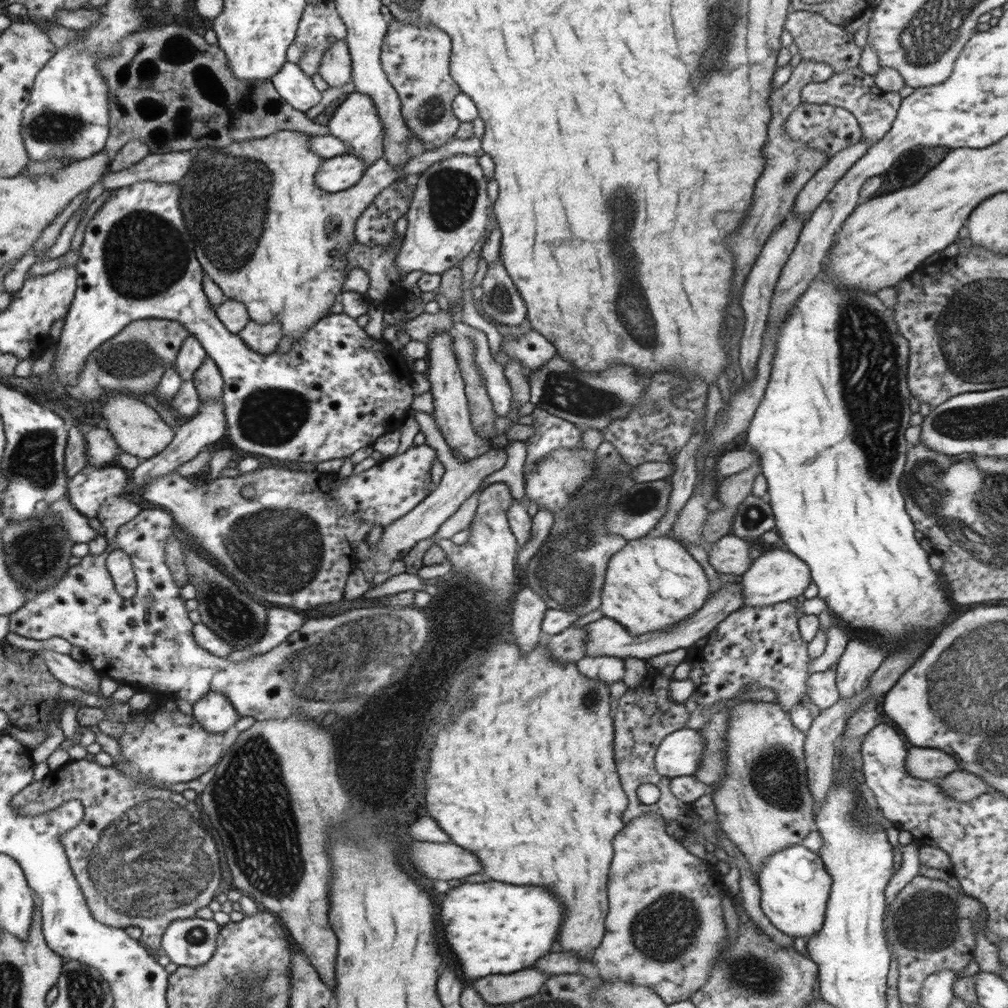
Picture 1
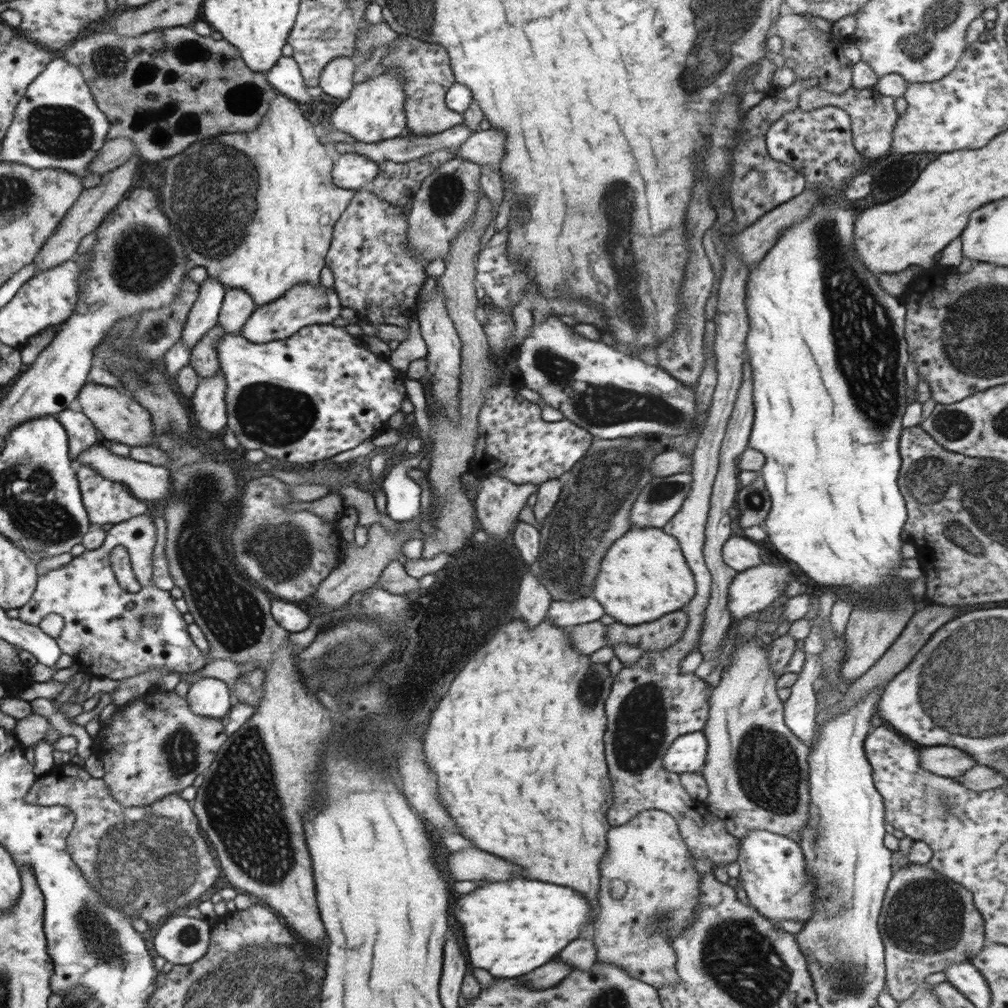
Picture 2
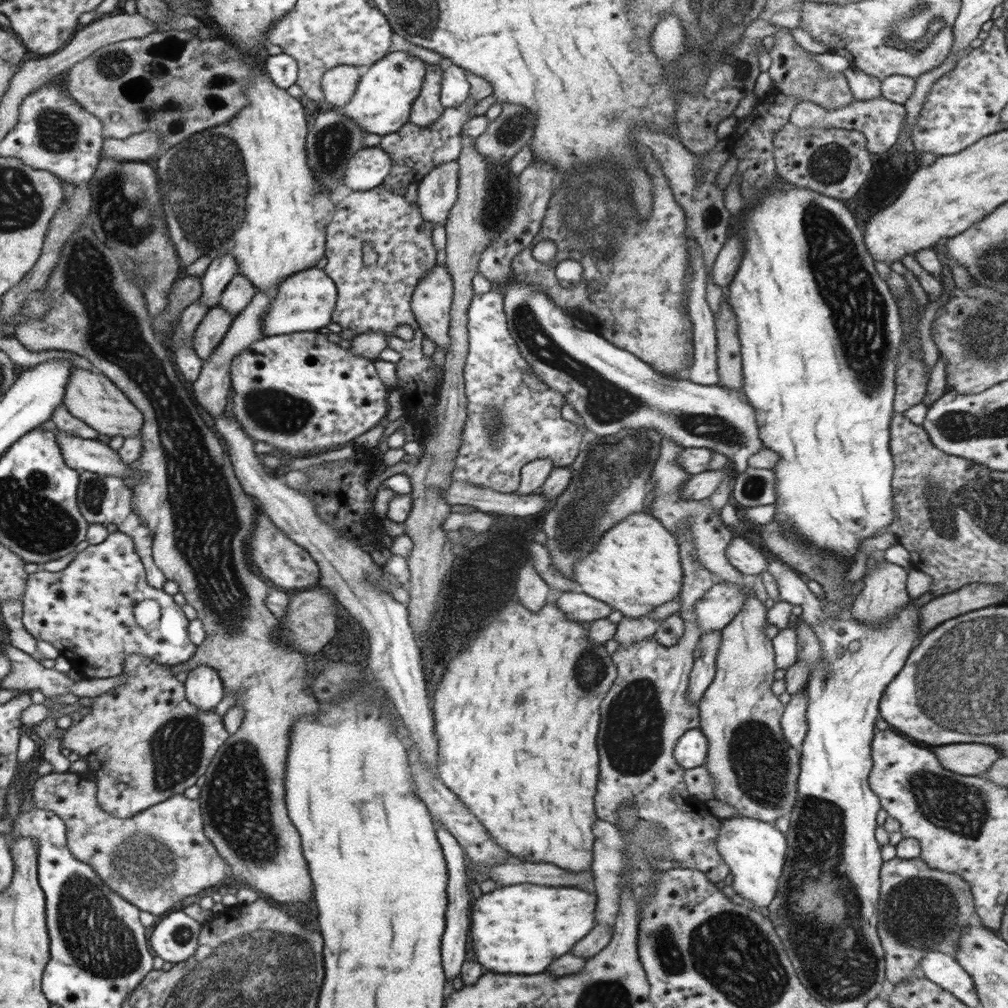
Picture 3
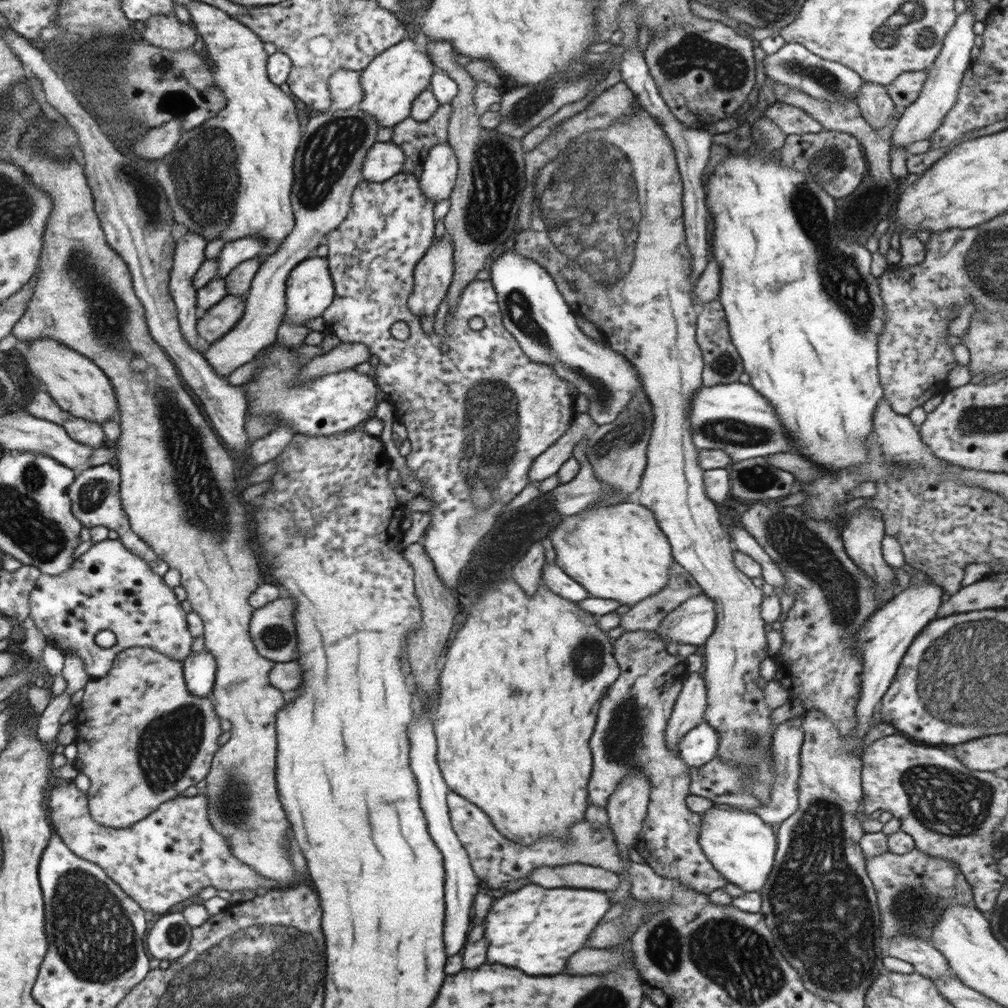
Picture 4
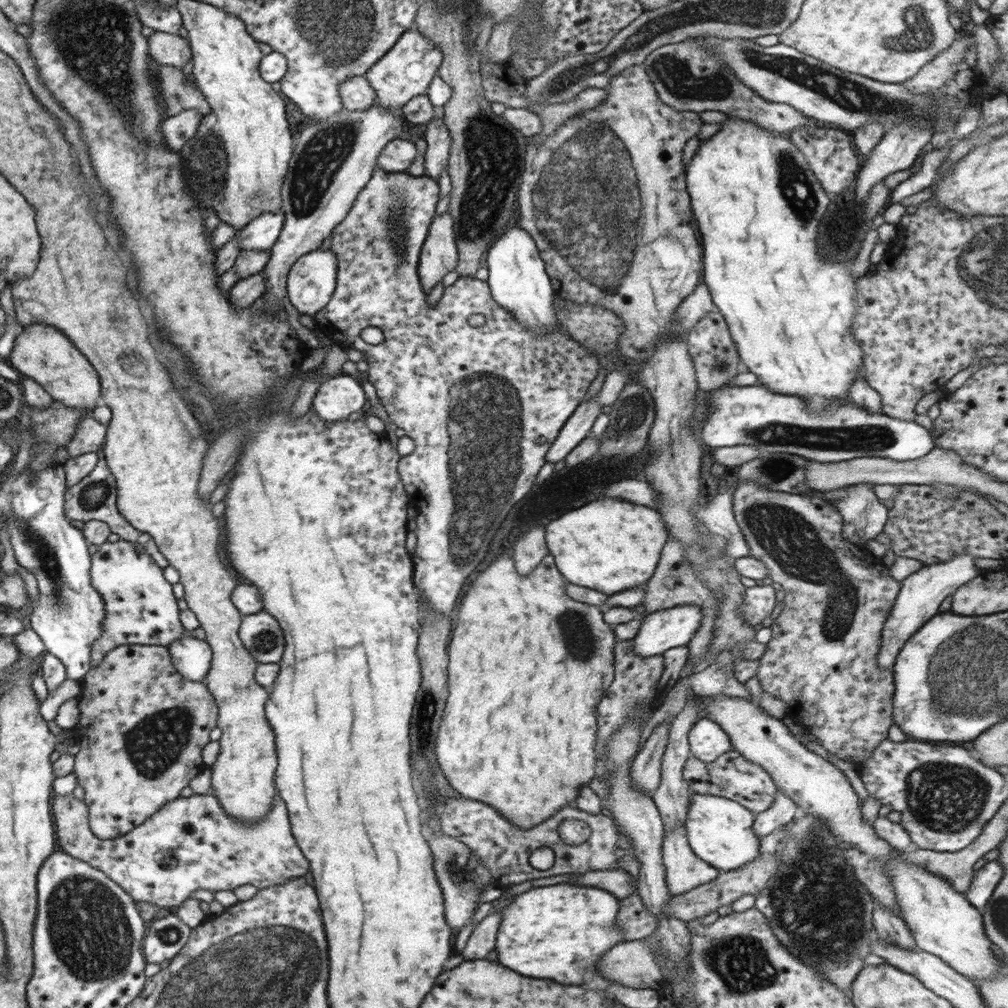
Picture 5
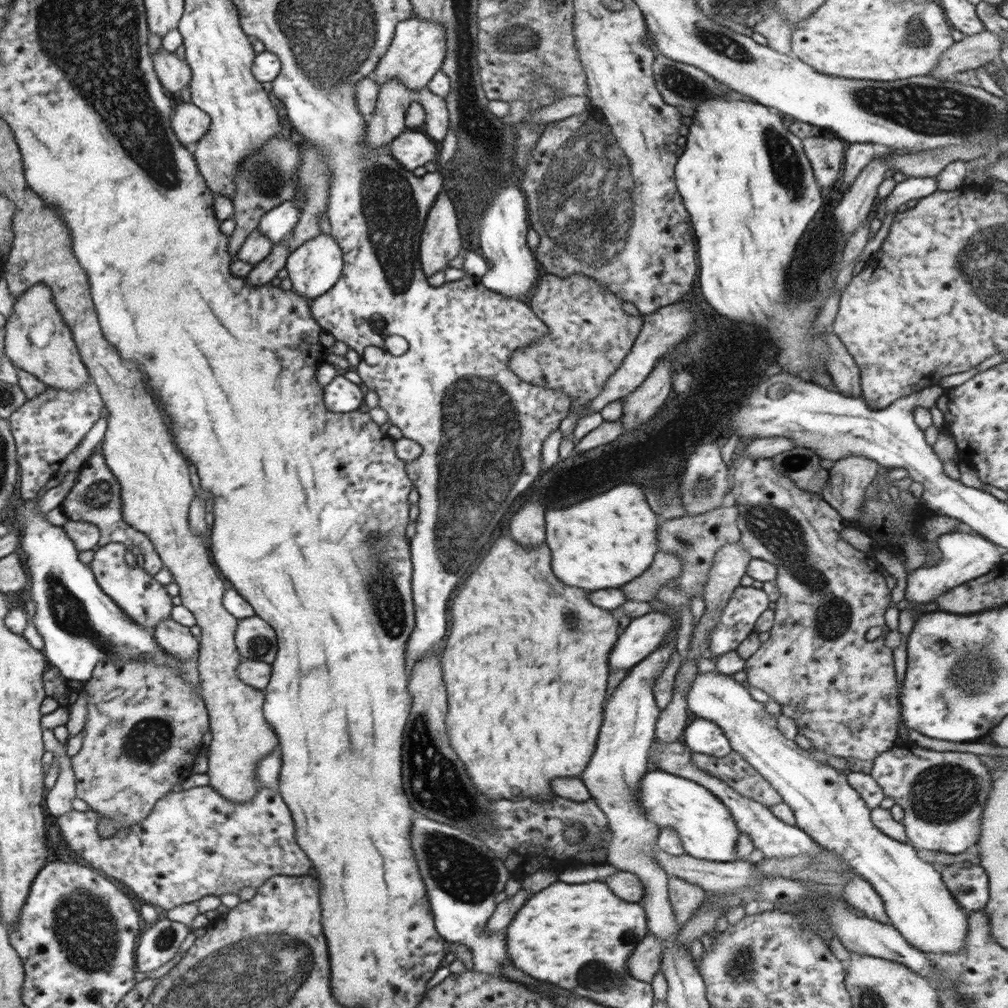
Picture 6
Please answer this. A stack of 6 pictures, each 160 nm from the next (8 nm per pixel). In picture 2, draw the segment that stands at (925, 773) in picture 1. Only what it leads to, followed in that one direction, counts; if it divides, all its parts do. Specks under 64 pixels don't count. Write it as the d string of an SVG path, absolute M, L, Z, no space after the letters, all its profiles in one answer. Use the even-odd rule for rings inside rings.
M950 746L924 747L919 753L922 768L951 779L960 777L977 764L970 753L960 752L958 748Z

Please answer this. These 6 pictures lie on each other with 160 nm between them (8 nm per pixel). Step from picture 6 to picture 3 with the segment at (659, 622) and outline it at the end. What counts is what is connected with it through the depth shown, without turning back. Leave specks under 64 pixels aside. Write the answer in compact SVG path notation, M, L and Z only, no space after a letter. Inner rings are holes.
M716 583L706 591L694 607L697 626L704 632L722 630L740 612L745 591L738 585Z

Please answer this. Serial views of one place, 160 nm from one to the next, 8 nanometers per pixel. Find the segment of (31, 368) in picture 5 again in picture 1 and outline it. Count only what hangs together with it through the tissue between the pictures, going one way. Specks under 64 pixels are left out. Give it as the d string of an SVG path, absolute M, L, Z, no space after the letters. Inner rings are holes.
M114 393L101 400L103 422L107 425L109 434L118 443L120 449L126 453L146 461L158 456L173 442L174 430L144 402L130 398L130 394Z

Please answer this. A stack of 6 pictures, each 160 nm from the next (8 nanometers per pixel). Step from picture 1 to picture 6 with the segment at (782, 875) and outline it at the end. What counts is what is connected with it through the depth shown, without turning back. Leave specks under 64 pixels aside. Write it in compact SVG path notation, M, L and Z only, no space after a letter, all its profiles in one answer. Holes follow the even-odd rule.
M660 769L646 771L646 774L641 778L641 787L637 792L637 799L641 804L641 810L643 810L645 817L655 822L661 830L665 827L675 828L687 855L711 861L737 860L737 838L741 832L738 830L729 808L726 808L726 805L722 804L717 796L714 796L702 785Z

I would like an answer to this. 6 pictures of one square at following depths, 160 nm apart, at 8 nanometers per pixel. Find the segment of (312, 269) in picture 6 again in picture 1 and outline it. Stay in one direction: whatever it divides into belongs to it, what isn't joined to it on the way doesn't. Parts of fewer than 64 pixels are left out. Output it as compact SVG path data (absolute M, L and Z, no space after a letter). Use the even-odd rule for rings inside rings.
M249 319L238 335L253 351L258 352L258 354L269 355L275 351L278 342L282 340L285 334L278 319L264 324Z

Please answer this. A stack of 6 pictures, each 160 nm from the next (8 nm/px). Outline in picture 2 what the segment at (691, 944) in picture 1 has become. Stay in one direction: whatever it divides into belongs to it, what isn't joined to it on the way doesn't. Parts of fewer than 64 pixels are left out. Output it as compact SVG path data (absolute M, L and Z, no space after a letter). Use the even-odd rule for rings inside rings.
M650 809L639 812L632 820L629 820L624 825L618 825L616 827L610 827L608 831L607 849L604 856L601 858L600 869L600 886L598 891L599 911L597 915L593 917L593 923L590 926L590 935L596 946L596 962L612 964L618 966L618 968L624 969L630 976L637 978L645 984L650 984L654 989L660 990L660 988L668 988L670 984L677 984L678 978L676 968L676 953L674 949L670 947L670 940L674 940L675 936L678 936L684 928L690 930L690 925L694 922L695 908L699 903L699 896L701 893L701 875L700 872L694 869L694 861L686 843L680 836L679 828L677 827L677 821L673 816L670 816L667 812Z

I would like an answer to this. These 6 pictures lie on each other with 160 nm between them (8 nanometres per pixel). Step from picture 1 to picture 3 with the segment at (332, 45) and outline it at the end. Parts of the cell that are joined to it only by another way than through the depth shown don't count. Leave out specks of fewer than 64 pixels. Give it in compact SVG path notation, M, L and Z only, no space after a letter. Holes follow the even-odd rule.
M340 65L327 70L321 78L325 100L336 108L343 108L354 97L361 75L357 65Z

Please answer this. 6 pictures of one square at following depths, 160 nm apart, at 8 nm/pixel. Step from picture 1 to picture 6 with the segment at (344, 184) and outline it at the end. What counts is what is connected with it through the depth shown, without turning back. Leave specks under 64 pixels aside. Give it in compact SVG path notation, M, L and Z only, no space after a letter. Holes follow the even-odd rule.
M409 130L394 137L388 148L397 162L408 171L420 168L426 162L436 161L440 151L440 145L428 135Z

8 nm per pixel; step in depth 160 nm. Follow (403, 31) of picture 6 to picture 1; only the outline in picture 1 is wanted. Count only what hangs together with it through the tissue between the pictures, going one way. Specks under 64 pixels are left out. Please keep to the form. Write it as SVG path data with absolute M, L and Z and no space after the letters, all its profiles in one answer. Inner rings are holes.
M360 92L347 95L334 110L334 115L329 120L327 127L330 129L330 135L346 143L347 147L351 148L351 153L360 157L367 168L372 166L376 160L383 158L385 130L378 109L374 107L374 102L370 100L370 97L360 94Z

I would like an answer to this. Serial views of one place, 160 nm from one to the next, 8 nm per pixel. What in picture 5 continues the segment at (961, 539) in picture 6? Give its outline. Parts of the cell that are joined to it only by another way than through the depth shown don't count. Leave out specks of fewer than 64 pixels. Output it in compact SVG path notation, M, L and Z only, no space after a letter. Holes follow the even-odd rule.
M958 553L950 560L933 565L923 565L917 572L910 574L901 582L894 606L887 616L882 629L882 644L878 653L879 667L892 669L902 646L925 622L939 613L940 603L964 585L970 584L980 575L974 563L976 557L970 553Z

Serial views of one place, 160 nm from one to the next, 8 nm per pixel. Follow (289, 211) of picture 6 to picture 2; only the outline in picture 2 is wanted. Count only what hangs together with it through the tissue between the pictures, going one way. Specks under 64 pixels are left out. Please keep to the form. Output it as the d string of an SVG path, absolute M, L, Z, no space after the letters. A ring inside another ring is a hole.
M210 276L199 284L198 298L190 309L188 322L181 336L188 349L193 350L200 338L218 323L226 291L227 289L221 282L218 282L218 279Z

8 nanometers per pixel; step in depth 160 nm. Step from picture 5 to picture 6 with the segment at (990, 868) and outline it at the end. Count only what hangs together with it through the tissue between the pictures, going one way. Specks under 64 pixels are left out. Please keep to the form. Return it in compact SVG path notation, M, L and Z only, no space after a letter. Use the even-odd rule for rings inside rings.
M961 864L943 866L940 871L946 888L964 910L984 910L989 899L989 880L980 865L970 868Z

